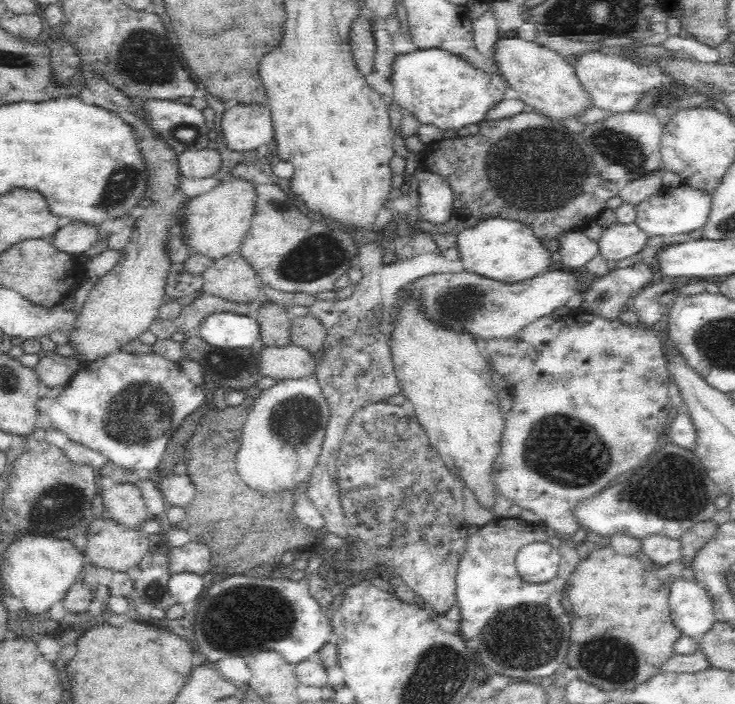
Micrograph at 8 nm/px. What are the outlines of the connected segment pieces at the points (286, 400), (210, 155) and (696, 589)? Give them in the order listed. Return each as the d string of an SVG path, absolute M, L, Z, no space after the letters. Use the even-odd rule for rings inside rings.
M317 377L280 379L254 399L243 424L238 472L246 484L262 490L290 488L306 480L317 465L331 407Z
M188 150L188 152L179 153L179 159L182 174L194 180L215 176L222 168L222 155L218 150Z
M680 578L670 586L670 610L674 624L686 636L701 638L716 624L712 599L695 581Z

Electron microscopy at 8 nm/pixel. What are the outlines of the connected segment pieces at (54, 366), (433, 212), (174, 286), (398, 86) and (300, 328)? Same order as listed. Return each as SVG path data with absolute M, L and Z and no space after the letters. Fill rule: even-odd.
M55 354L42 358L34 369L36 369L40 382L42 381L42 384L53 388L66 386L82 365L76 357Z
M422 167L417 168L413 175L418 180L420 219L427 220L434 226L444 226L455 213L450 185Z
M173 262L167 277L166 299L180 300L192 292L203 289L203 274L195 274L188 269L185 262Z
M441 48L418 49L410 54L399 54L394 62L394 77L390 79L394 102L400 106L403 112L414 114L421 123L432 123L442 130L478 126L486 120L488 112L494 110L506 98L506 92L510 88L510 83L504 77L501 66L497 65L498 68L494 68L494 70L477 68L468 57Z
M316 315L291 317L292 344L304 346L314 353L324 347L327 337L327 326Z

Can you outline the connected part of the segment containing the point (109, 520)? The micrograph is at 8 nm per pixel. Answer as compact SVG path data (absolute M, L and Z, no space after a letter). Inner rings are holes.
M100 516L88 520L88 527L85 535L87 537L84 546L84 557L87 563L92 563L97 567L110 568L113 571L126 571L130 567L138 565L146 552L149 551L148 537L142 535L137 528L130 528L128 525L118 523L114 517Z

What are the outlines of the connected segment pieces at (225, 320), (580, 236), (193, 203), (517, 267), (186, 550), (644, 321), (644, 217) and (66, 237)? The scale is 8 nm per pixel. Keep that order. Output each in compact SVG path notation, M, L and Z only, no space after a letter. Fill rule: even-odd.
M218 312L207 316L198 326L199 337L220 348L252 347L261 338L257 319L234 312Z
M572 230L564 232L559 240L560 248L558 250L562 262L572 270L580 271L582 267L586 267L591 260L600 255L598 240L592 240L582 232Z
M234 174L222 177L212 190L193 197L188 202L183 223L188 243L194 250L202 251L216 259L239 250L242 242L240 240L244 240L252 226L256 200L258 189L252 179Z
M486 218L471 228L459 228L456 246L466 273L505 284L526 283L548 272L552 264L551 253L544 247L543 240L532 234L528 225L515 220Z
M190 541L184 546L167 548L170 556L170 570L177 572L202 572L212 570L212 552L208 544Z
M650 290L640 291L630 301L629 308L636 312L639 325L651 327L656 322L660 322L669 312L672 306L672 294L666 292L650 292Z
M682 183L676 187L662 186L652 193L636 209L636 224L650 236L660 235L670 239L674 234L688 234L700 228L708 218L714 190L694 188Z
M68 220L51 239L58 249L77 255L90 250L100 238L100 228L94 221Z

